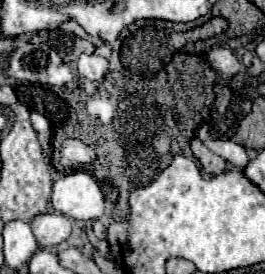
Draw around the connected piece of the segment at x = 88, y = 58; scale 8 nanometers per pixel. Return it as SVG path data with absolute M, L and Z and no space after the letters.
M81 54L77 60L77 70L83 78L91 80L91 82L99 82L103 80L105 72L107 72L109 62L97 54Z

